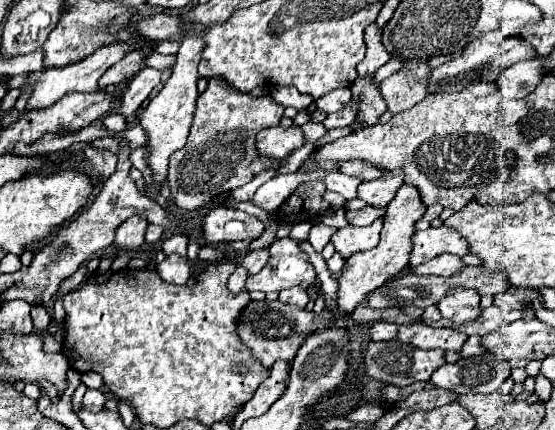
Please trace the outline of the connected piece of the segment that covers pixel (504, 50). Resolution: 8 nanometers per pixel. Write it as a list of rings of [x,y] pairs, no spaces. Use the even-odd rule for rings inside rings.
[[[490,31],[490,33],[484,33],[482,37],[478,37],[476,41],[472,41],[462,51],[462,55],[456,55],[452,61],[434,69],[428,91],[430,93],[436,93],[436,91],[450,93],[450,91],[460,91],[462,85],[468,85],[474,81],[496,81],[496,77],[500,77],[500,73],[506,67],[510,67],[516,61],[532,59],[532,57],[536,57],[536,49],[528,41],[518,39],[518,37],[502,37],[500,31]]]

